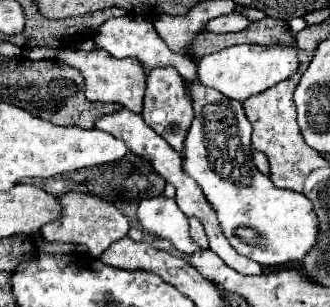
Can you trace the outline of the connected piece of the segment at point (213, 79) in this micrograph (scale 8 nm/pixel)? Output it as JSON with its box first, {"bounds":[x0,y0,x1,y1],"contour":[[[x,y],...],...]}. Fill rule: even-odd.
{"bounds":[198,43,300,101],"contour":[[[280,43],[280,45],[270,45],[270,47],[234,45],[234,47],[222,49],[212,55],[204,55],[198,61],[198,79],[202,85],[218,89],[222,95],[226,95],[230,99],[244,101],[250,95],[262,93],[268,87],[272,87],[284,79],[290,79],[298,71],[298,67],[300,67],[300,61],[298,61],[296,43],[292,43],[292,45]]]}

